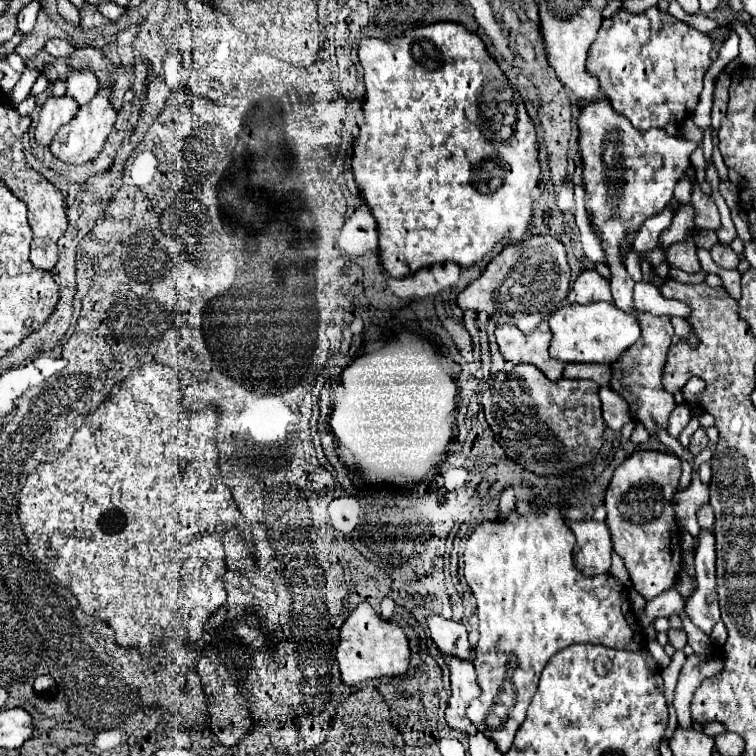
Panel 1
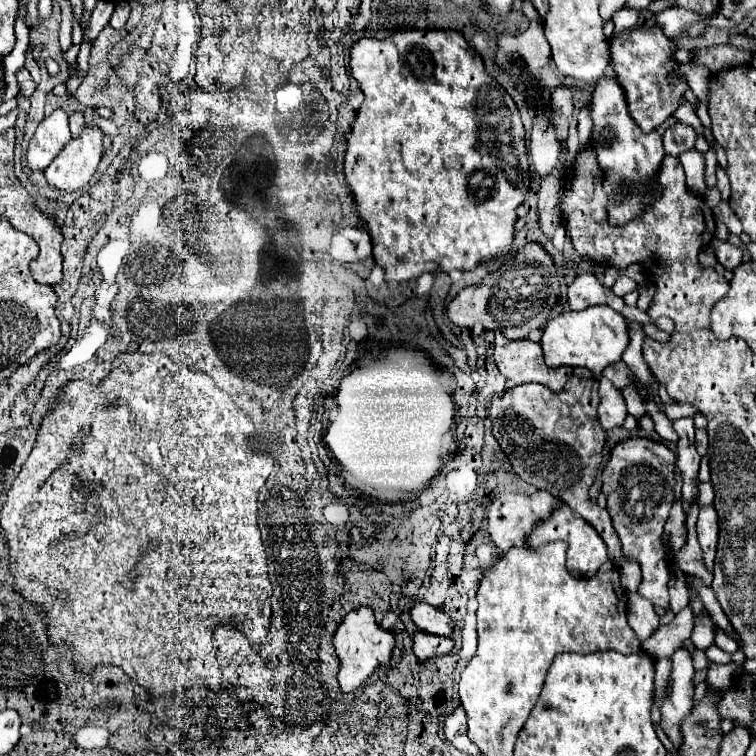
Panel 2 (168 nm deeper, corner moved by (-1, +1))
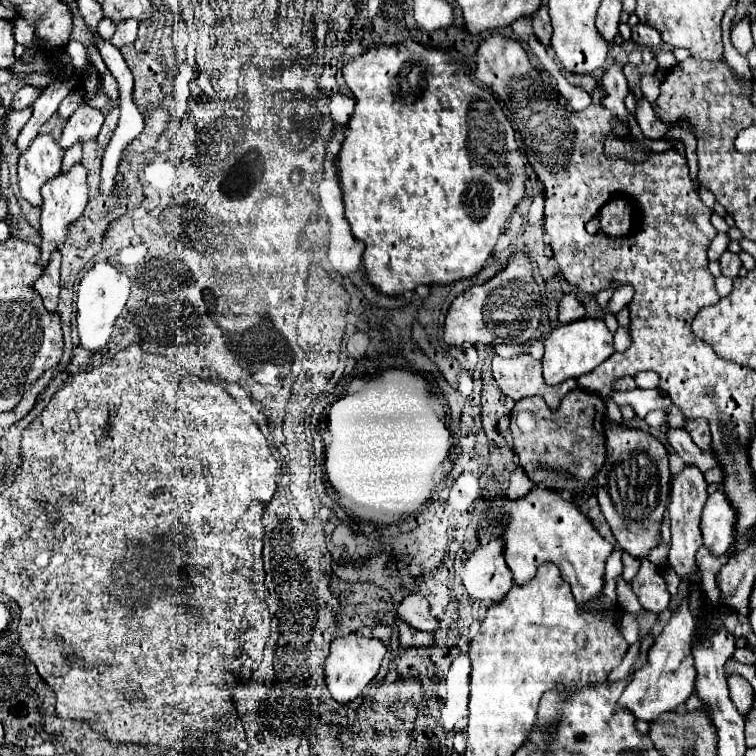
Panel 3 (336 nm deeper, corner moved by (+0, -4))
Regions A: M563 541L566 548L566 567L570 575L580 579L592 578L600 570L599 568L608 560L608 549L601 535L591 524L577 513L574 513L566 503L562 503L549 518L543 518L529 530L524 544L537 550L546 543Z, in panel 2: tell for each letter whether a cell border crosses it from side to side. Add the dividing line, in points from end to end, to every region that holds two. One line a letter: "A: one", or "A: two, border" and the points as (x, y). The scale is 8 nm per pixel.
A: one

